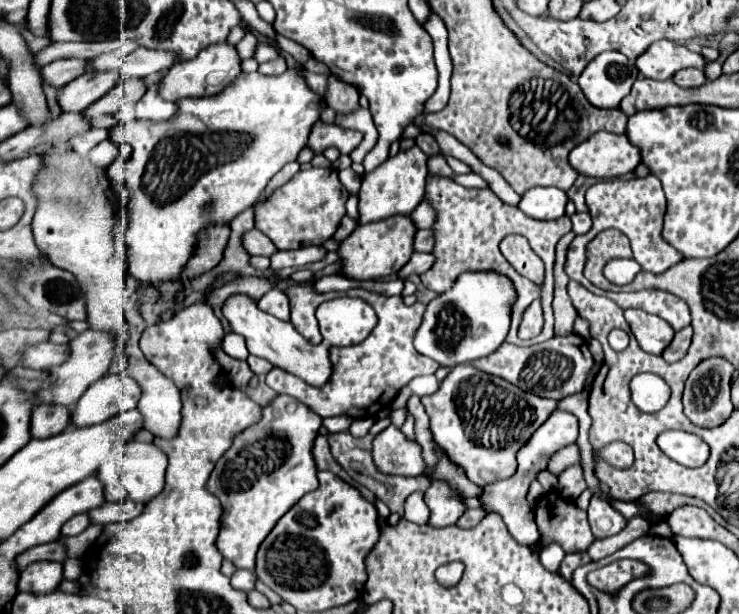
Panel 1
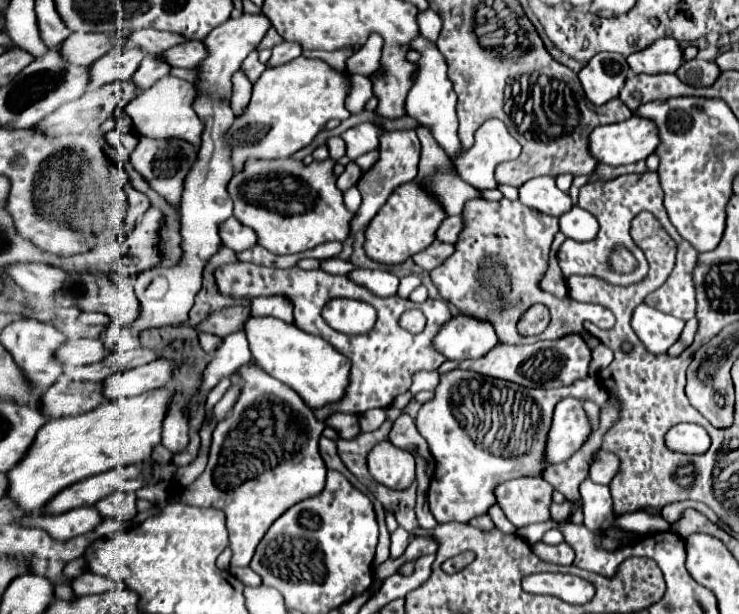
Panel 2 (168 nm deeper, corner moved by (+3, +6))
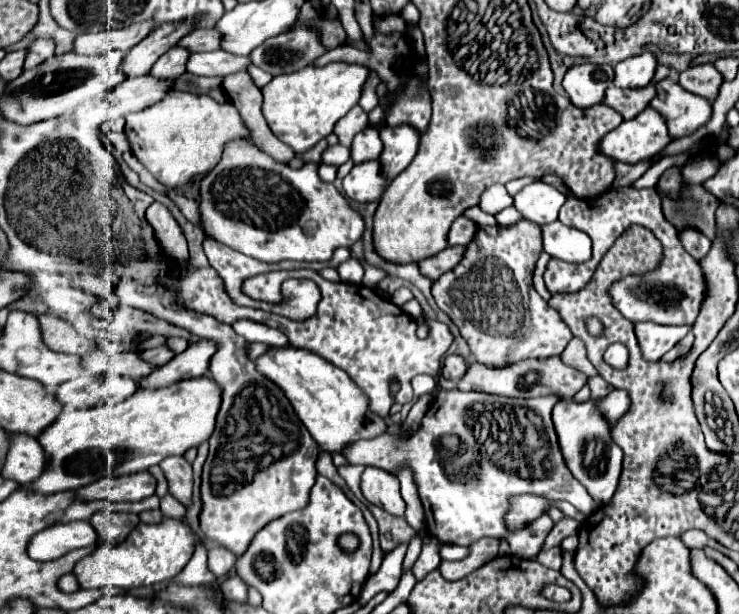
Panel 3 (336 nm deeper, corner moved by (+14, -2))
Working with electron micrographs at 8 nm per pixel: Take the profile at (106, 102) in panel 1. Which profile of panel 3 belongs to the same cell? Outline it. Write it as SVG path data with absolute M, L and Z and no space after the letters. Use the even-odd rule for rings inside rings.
M176 46L172 50L168 50L150 70L150 74L158 76L158 78L178 78L186 72L186 62L190 58L190 50Z

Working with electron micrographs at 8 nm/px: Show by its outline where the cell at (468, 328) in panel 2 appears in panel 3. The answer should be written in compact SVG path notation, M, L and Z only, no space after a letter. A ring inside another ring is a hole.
M448 356L446 358L446 362L444 362L444 368L442 368L442 376L446 378L446 380L454 380L454 382L458 382L462 376L464 376L464 372L466 372L466 364L464 364L464 360L460 358L460 356Z

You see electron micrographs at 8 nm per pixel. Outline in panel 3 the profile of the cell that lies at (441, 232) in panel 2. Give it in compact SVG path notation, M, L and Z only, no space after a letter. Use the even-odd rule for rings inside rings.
M466 216L458 218L454 222L454 226L450 228L450 246L456 246L456 244L470 244L474 240L474 234L478 232L478 224Z

